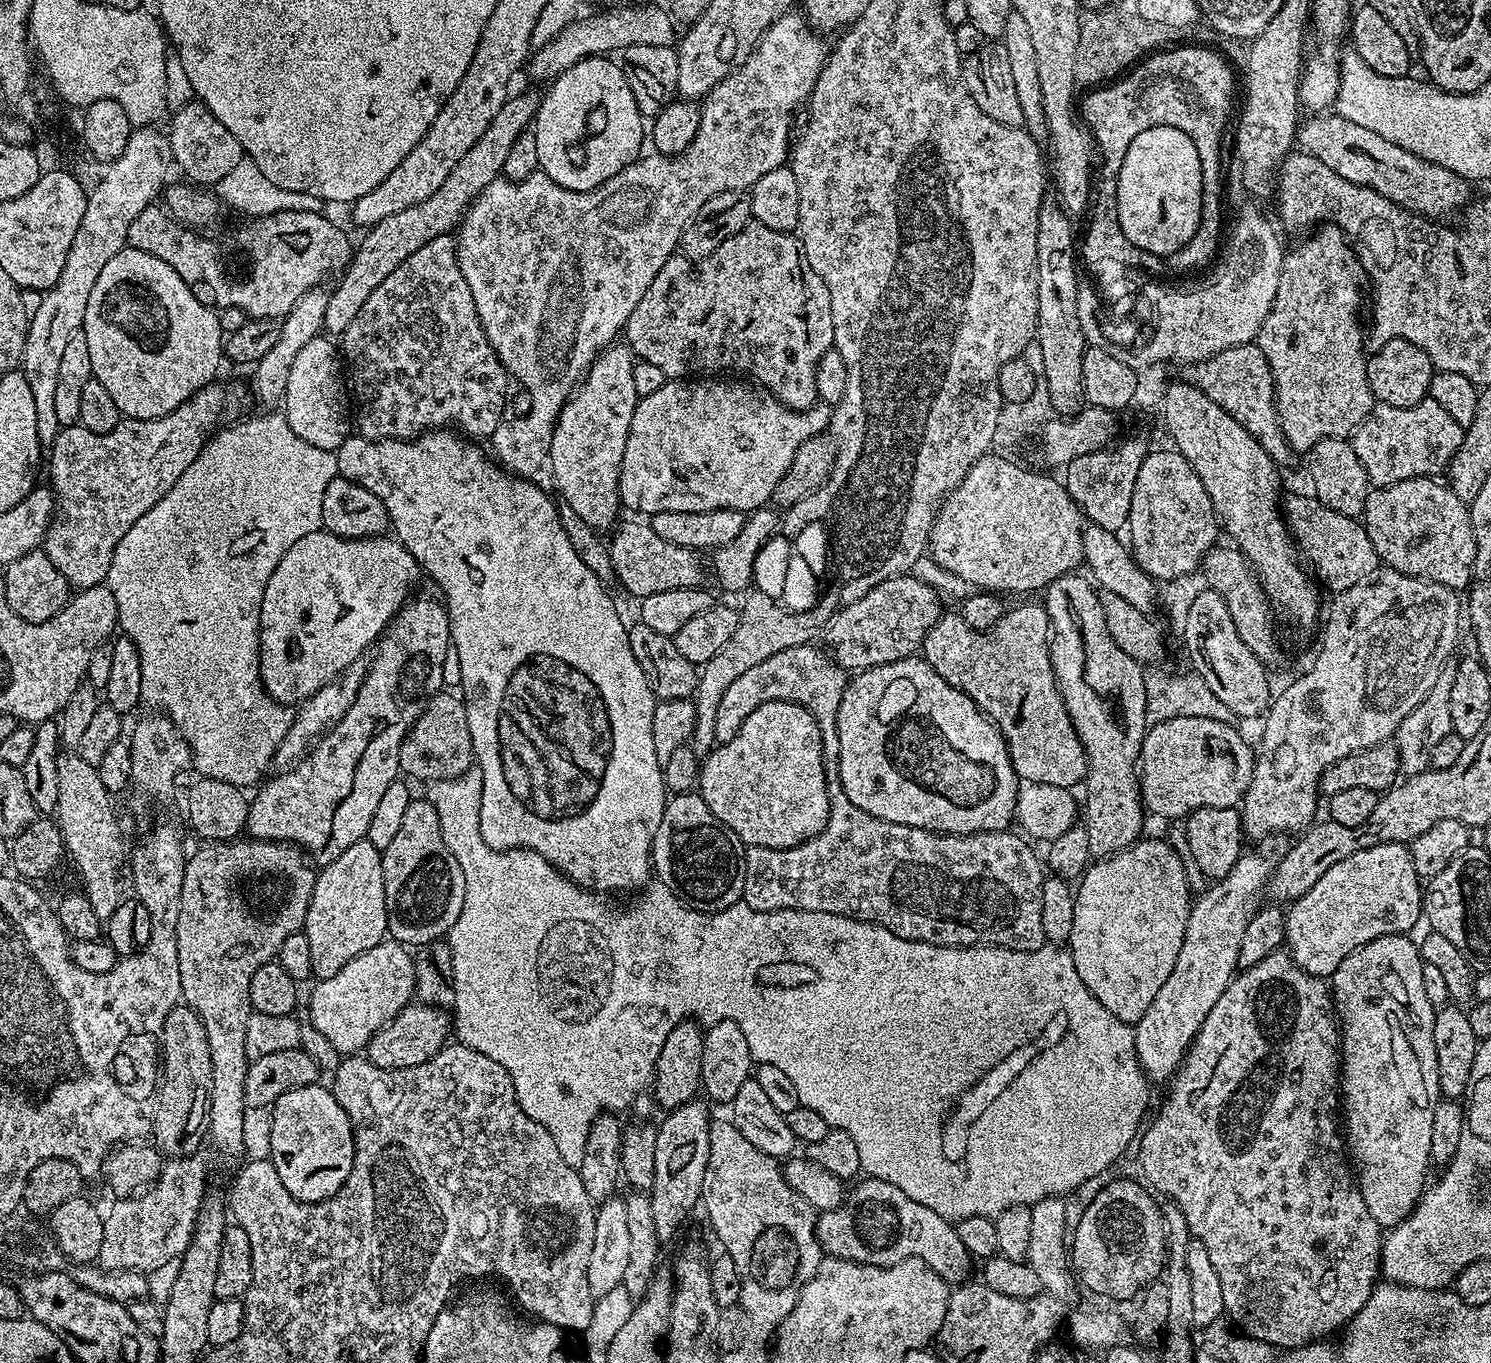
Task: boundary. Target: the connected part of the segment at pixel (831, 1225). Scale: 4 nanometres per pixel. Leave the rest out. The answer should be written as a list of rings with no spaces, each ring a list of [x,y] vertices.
[[[864,1178],[856,1183],[851,1185],[844,1201],[834,1211],[817,1215],[816,1241],[820,1243],[821,1253],[825,1257],[883,1268],[894,1266],[903,1260],[921,1260],[950,1286],[959,1286],[969,1279],[968,1271],[974,1265],[974,1258],[968,1253],[966,1246],[962,1246],[953,1221],[942,1218],[934,1210],[930,1210],[930,1206],[922,1206],[922,1202],[914,1202],[914,1198],[906,1198],[906,1194],[902,1194],[898,1186],[890,1186],[890,1182]]]

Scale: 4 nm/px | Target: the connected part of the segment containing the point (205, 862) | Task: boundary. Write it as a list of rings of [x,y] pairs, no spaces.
[[[237,838],[227,842],[208,842],[196,853],[187,857],[182,878],[182,911],[178,914],[178,970],[180,971],[180,995],[183,1003],[187,1004],[198,1014],[202,1026],[206,1026],[206,1042],[210,1042],[210,1070],[212,1071],[212,1089],[208,1095],[208,1119],[206,1121],[206,1136],[224,1156],[244,1156],[242,1146],[242,1118],[244,1117],[244,1087],[246,1086],[246,1070],[249,1058],[246,1054],[246,1022],[250,1022],[253,1012],[250,1002],[250,978],[254,978],[258,966],[273,963],[280,955],[282,942],[290,938],[290,934],[301,931],[306,918],[306,910],[310,906],[310,898],[314,894],[314,886],[318,875],[317,869],[310,863],[309,857],[301,849],[291,844],[280,844],[276,840],[253,840]]]

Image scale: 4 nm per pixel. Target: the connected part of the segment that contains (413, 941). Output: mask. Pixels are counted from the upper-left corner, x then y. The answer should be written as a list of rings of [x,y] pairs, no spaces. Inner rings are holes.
[[[413,798],[406,806],[402,827],[390,846],[382,849],[382,878],[386,886],[388,936],[405,946],[419,946],[441,939],[458,922],[466,898],[462,866],[442,842],[438,810],[427,798]]]

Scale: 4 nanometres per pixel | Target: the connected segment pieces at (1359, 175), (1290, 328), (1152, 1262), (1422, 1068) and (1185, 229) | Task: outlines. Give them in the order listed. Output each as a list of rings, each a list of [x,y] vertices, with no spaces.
[[[1312,114],[1307,118],[1309,120],[1298,128],[1299,151],[1309,152],[1318,162],[1326,162],[1326,166],[1330,166],[1334,174],[1342,174],[1346,182],[1366,186],[1382,194],[1382,198],[1390,198],[1390,202],[1419,216],[1427,216],[1433,222],[1447,221],[1444,220],[1447,216],[1454,215],[1459,208],[1460,211],[1467,209],[1473,199],[1473,185],[1454,174],[1454,170],[1446,170],[1446,166],[1438,166],[1402,146],[1394,146],[1394,142],[1386,142],[1382,134],[1366,130],[1366,126],[1357,126],[1339,114]]]
[[[1321,223],[1311,235],[1304,239],[1308,238],[1309,240],[1302,241],[1297,248],[1289,247],[1285,251],[1282,274],[1278,278],[1278,294],[1274,294],[1270,314],[1266,314],[1266,322],[1262,322],[1260,333],[1256,335],[1254,341],[1262,350],[1262,354],[1266,354],[1266,362],[1270,366],[1272,381],[1276,387],[1276,413],[1278,414],[1280,429],[1286,438],[1286,442],[1292,447],[1293,453],[1296,454],[1311,452],[1315,444],[1331,436],[1351,437],[1352,433],[1356,431],[1356,427],[1372,413],[1374,407],[1370,382],[1366,378],[1366,370],[1368,369],[1368,356],[1366,351],[1364,352],[1364,336],[1366,340],[1366,332],[1360,329],[1360,320],[1356,317],[1360,312],[1360,283],[1365,283],[1366,280],[1364,268],[1360,265],[1359,255],[1354,251],[1354,248],[1348,245],[1350,240],[1344,229],[1339,228],[1336,224]]]
[[[1112,1179],[1110,1186],[1086,1206],[1086,1214],[1082,1214],[1082,1222],[1078,1222],[1078,1234],[1074,1234],[1074,1242],[1070,1245],[1070,1263],[1075,1279],[1096,1296],[1131,1301],[1153,1283],[1161,1271],[1166,1253],[1160,1204],[1152,1201],[1153,1193],[1140,1184]]]
[[[1407,935],[1379,936],[1366,946],[1351,952],[1338,966],[1338,970],[1330,977],[1330,991],[1334,1001],[1334,1012],[1338,1017],[1338,1031],[1340,1034],[1340,1086],[1339,1095],[1342,1097],[1342,1128],[1346,1133],[1346,1152],[1354,1165],[1354,1175],[1360,1185],[1362,1199],[1378,1222],[1381,1229],[1387,1230],[1398,1226],[1408,1215],[1416,1209],[1424,1194],[1426,1181],[1429,1179],[1428,1168],[1432,1164],[1430,1155],[1430,1133],[1434,1123],[1434,1106],[1442,1099],[1438,1086],[1438,1057],[1434,1055],[1434,1018],[1436,1017],[1432,1003],[1426,998],[1426,990],[1422,986],[1422,966],[1424,961],[1420,958],[1419,947],[1410,943]]]
[[[1153,126],[1150,130],[1142,130],[1142,134],[1130,142],[1130,150],[1126,150],[1121,173],[1117,176],[1118,222],[1121,223],[1122,234],[1126,234],[1134,246],[1167,258],[1194,237],[1201,206],[1202,169],[1198,147],[1186,133],[1174,126]]]

